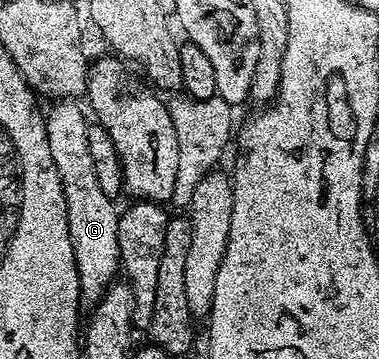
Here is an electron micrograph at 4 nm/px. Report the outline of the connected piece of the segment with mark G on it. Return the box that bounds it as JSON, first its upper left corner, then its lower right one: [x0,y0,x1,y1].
[46,100,121,308]

